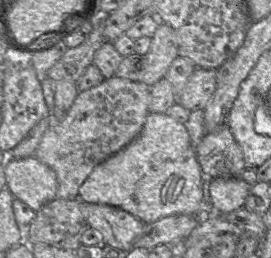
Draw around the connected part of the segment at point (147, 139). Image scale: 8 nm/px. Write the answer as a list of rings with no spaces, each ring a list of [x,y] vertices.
[[[149,113],[140,134],[125,148],[94,168],[80,186],[78,199],[120,208],[149,224],[171,215],[203,216],[205,211],[202,183],[203,173],[185,125],[165,113]]]

